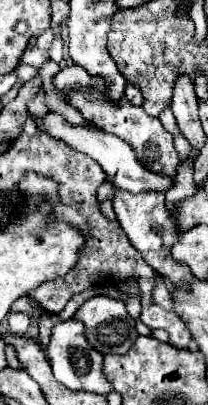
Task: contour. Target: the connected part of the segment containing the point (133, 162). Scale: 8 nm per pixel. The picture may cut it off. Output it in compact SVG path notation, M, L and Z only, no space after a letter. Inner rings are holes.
M47 113L45 117L33 117L33 115L29 115L29 117L35 121L37 129L49 133L51 137L55 137L55 139L71 145L73 149L89 155L91 159L95 159L101 165L101 169L107 173L107 177L119 189L125 189L125 191L131 191L131 193L141 193L141 191L167 191L173 185L171 177L165 177L165 175L159 175L159 173L151 173L149 169L145 169L137 161L131 145L127 145L125 141L121 141L115 135L103 133L103 131L99 131L95 127L75 127L75 125L69 125L69 121L61 113Z

